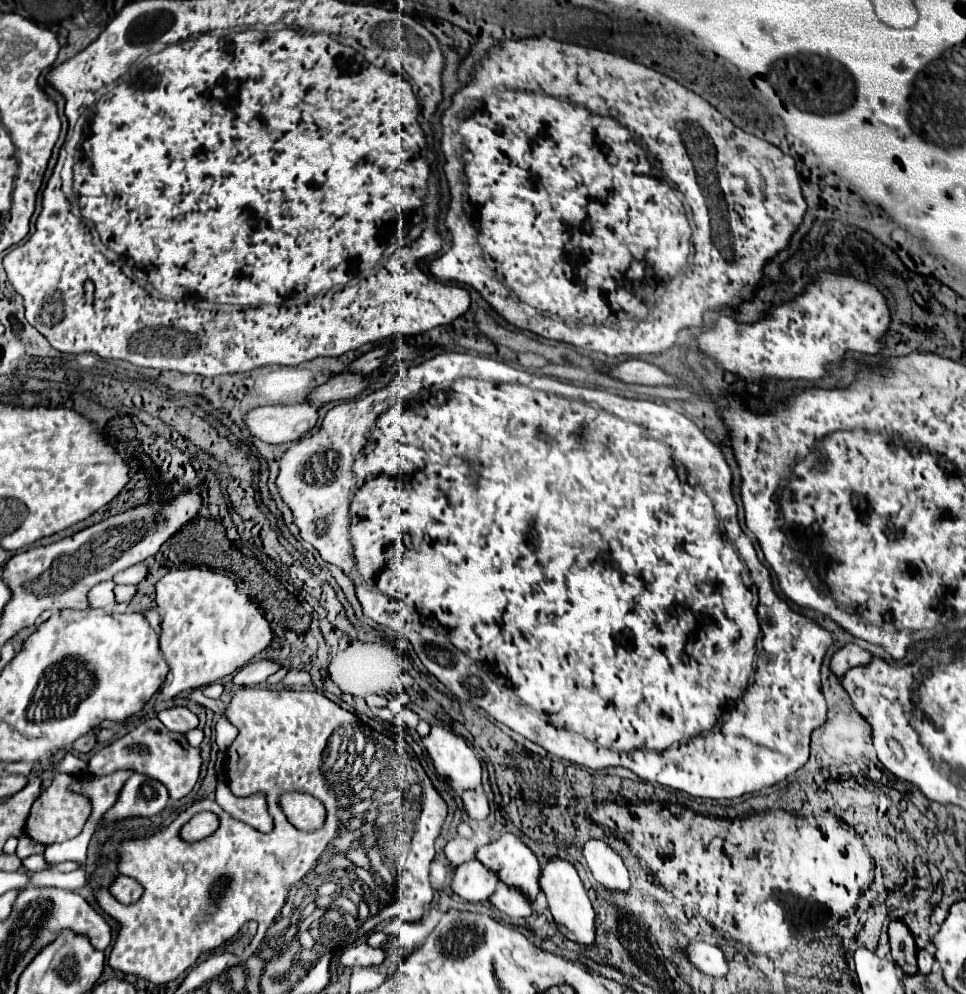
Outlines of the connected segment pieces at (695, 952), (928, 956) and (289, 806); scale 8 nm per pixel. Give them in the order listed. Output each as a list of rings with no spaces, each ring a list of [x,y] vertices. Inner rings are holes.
[[[693,943],[689,945],[689,961],[703,973],[711,977],[723,977],[729,971],[729,963],[725,951],[717,945],[709,943]]]
[[[919,949],[919,953],[917,953],[917,963],[919,963],[919,973],[931,971],[931,969],[933,969],[933,963],[935,963],[935,957],[933,957],[933,953],[929,953],[927,949]]]
[[[287,791],[279,797],[279,807],[283,809],[287,821],[299,831],[317,831],[325,825],[325,805],[307,793]]]

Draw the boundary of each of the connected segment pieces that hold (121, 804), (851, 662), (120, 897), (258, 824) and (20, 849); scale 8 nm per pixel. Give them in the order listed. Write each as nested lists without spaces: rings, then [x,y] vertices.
[[[133,773],[123,785],[117,803],[105,813],[105,821],[117,821],[133,815],[151,817],[165,809],[169,801],[169,791],[157,779],[143,773]]]
[[[849,643],[845,647],[841,647],[833,657],[831,657],[831,671],[837,675],[843,675],[847,669],[869,663],[871,661],[871,653],[855,643]]]
[[[117,875],[115,881],[109,887],[111,895],[119,901],[119,903],[135,903],[141,895],[143,895],[143,887],[139,883],[135,883],[135,879],[125,877],[125,875]]]
[[[219,781],[217,783],[217,803],[227,813],[231,813],[239,821],[243,821],[243,823],[247,823],[247,825],[251,825],[259,831],[271,831],[273,829],[273,819],[267,813],[267,803],[265,803],[263,795],[237,799],[237,797],[231,795],[227,783]]]
[[[19,839],[16,855],[19,859],[23,860],[30,855],[43,855],[45,847],[39,843],[39,841],[33,841],[33,839]]]

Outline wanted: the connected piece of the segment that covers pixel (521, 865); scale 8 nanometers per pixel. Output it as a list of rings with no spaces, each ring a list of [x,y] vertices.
[[[503,833],[497,841],[481,847],[477,859],[497,871],[503,883],[519,887],[531,901],[539,893],[541,865],[533,851],[515,833]]]

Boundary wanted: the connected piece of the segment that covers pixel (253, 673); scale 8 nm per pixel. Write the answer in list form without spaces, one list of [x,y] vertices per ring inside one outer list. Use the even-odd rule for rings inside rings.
[[[255,661],[255,663],[247,663],[235,677],[233,683],[237,685],[245,685],[245,687],[253,687],[253,685],[261,685],[269,679],[269,675],[277,673],[281,669],[279,663],[275,661]]]

